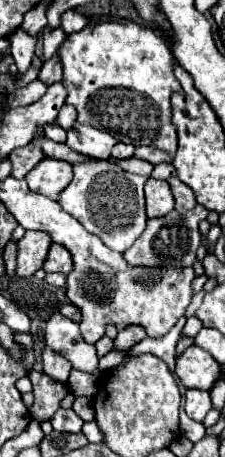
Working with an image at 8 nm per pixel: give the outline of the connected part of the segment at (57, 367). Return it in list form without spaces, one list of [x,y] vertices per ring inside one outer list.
[[[45,347],[45,351],[43,351],[43,371],[45,371],[51,379],[57,379],[57,381],[61,381],[61,383],[67,383],[71,365],[69,365],[61,355],[55,355],[49,347]]]

